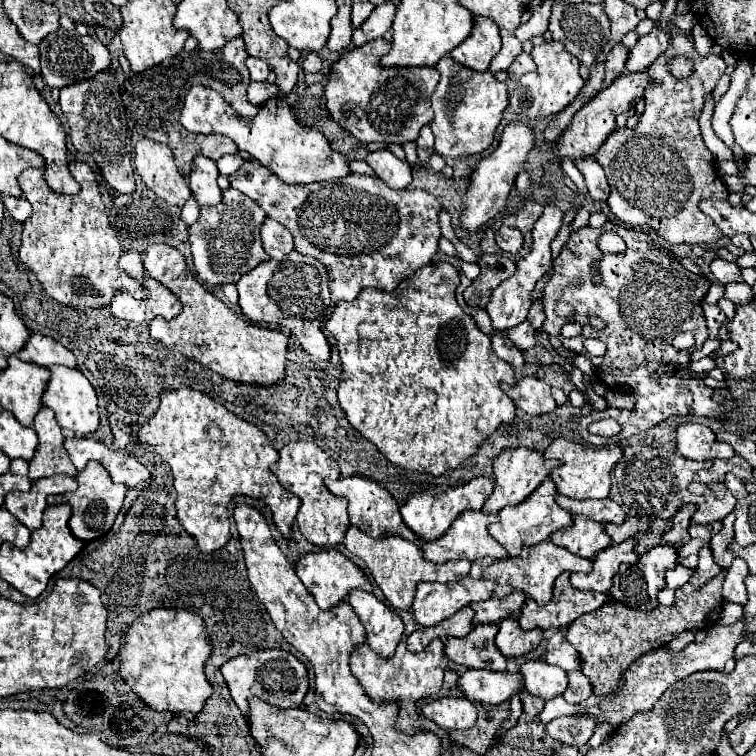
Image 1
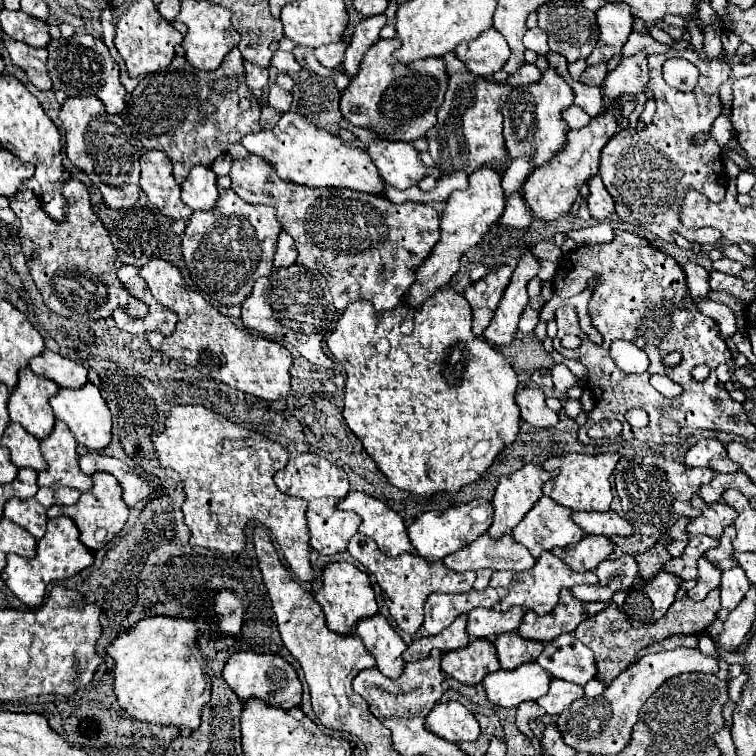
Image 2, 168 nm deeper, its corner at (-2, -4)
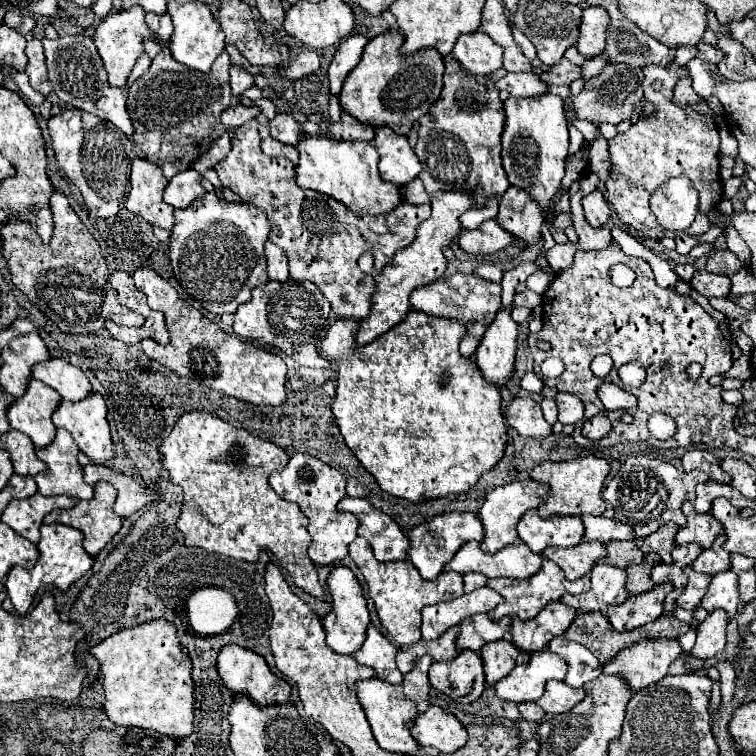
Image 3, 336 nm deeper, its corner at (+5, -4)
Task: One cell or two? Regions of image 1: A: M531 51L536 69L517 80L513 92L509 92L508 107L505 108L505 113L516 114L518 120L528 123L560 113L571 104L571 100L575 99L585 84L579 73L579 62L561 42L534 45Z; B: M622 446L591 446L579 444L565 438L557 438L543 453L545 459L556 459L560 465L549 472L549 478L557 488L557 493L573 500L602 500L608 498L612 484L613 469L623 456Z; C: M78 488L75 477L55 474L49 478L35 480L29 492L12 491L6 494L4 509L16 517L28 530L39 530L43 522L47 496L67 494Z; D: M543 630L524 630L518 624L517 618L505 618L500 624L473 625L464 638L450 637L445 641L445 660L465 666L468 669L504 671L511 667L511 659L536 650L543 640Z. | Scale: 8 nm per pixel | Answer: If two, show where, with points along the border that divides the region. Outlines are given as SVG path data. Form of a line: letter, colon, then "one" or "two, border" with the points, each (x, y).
A: one
B: one
C: one
D: two, border (498, 625), (494, 636), (494, 643), (510, 660)

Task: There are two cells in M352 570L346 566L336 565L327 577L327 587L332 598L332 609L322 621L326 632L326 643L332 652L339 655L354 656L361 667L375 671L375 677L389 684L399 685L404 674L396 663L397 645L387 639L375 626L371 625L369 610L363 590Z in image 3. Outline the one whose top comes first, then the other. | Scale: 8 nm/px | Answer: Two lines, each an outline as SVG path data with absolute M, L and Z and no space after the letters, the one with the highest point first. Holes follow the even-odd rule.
M336 565L327 577L327 587L332 598L332 609L322 621L326 632L326 643L332 652L339 655L354 656L362 648L367 628L371 625L369 610L363 590L352 570Z
M370 625L362 648L355 653L356 662L361 667L375 671L375 677L389 684L399 685L403 682L404 674L396 663L397 645L387 639L375 626Z

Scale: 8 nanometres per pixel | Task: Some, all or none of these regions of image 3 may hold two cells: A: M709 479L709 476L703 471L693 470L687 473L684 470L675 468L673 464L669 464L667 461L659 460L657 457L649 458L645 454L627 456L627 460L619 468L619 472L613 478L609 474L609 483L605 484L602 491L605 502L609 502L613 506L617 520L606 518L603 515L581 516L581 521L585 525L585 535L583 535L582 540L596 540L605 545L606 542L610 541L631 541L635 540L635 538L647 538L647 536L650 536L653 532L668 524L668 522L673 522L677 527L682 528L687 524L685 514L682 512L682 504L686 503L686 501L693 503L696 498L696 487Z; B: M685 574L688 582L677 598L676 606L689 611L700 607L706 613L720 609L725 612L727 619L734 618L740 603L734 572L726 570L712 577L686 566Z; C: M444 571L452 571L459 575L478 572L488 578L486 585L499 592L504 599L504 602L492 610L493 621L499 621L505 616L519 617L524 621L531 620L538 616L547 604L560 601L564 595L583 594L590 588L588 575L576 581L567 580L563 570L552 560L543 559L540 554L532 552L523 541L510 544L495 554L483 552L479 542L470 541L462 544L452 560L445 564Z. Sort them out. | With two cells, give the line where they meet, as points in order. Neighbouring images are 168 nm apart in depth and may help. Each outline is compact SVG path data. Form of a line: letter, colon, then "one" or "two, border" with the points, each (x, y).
A: two, border (616, 520), (626, 523), (636, 537)
B: two, border (712, 577), (700, 600), (700, 606)
C: two, border (544, 559), (539, 570), (526, 578), (512, 579), (510, 577), (496, 576), (488, 579)

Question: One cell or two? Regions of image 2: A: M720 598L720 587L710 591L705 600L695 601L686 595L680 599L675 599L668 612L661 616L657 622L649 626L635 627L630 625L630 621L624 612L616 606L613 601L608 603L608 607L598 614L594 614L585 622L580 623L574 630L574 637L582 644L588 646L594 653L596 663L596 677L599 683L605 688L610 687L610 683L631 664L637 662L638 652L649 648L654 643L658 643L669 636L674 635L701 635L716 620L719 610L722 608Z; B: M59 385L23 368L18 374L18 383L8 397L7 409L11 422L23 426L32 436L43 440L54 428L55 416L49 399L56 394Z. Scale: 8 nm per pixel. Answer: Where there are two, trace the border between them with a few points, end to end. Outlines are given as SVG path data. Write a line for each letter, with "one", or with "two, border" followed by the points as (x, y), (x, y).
A: one
B: one

